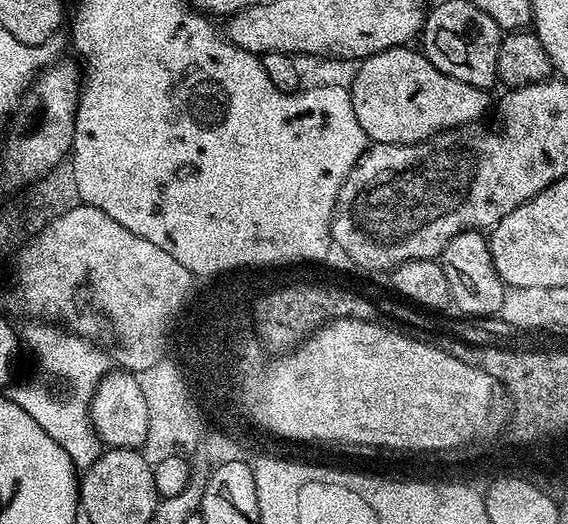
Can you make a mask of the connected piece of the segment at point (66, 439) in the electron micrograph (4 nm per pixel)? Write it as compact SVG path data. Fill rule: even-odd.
M28 323L32 324L26 325L24 332L22 328L22 344L32 351L36 368L44 375L45 381L17 383L11 389L13 392L10 392L10 398L15 404L22 406L22 410L26 410L26 414L30 414L30 418L34 418L34 422L38 422L38 426L42 426L42 430L46 430L46 434L50 434L50 438L54 438L54 442L58 442L58 446L66 450L66 454L70 454L77 469L85 470L102 453L102 441L92 426L88 405L92 402L97 386L110 371L108 353L92 341L55 323ZM47 383L56 388L48 388Z

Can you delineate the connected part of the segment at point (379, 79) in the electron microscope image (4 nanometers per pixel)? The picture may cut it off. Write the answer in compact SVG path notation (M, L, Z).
M401 46L382 50L378 54L368 56L359 61L356 76L350 85L350 103L354 106L356 124L368 136L369 141L378 144L419 144L436 135L451 129L453 126L472 126L484 115L489 115L489 93L478 86L470 86L470 82L458 82L458 78L450 78L450 74L442 74L434 62L430 62L423 51L412 46Z

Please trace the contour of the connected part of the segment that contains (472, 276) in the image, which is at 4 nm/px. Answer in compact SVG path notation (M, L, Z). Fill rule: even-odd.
M477 229L460 232L444 247L440 257L446 274L451 303L470 318L497 315L502 306L506 285L493 268L493 256L489 252L487 237Z

